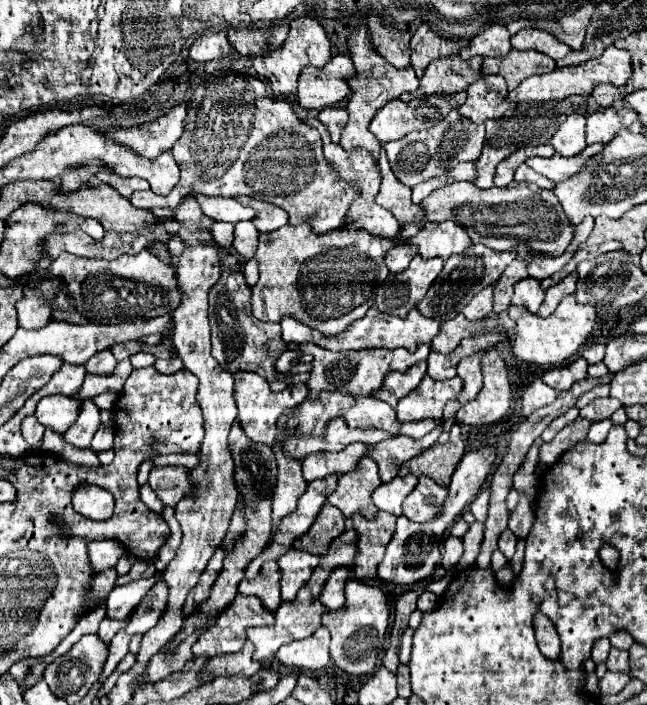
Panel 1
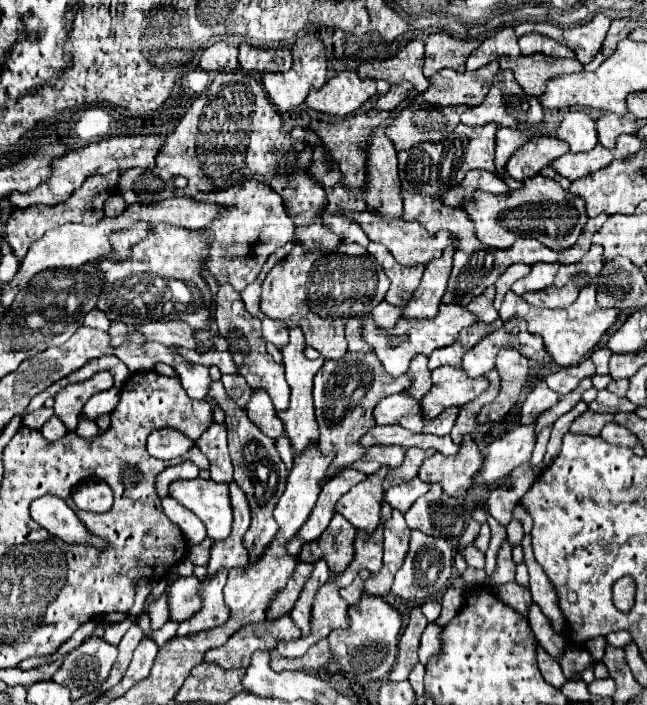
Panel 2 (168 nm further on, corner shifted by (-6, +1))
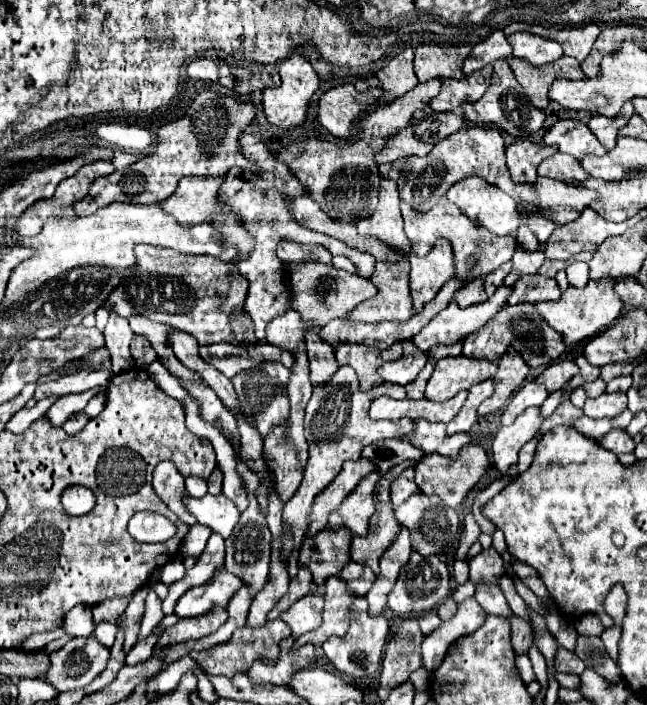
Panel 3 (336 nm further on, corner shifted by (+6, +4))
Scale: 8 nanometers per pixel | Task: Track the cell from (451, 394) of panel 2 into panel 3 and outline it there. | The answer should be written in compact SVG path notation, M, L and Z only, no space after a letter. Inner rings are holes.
M468 356L442 358L436 362L436 370L428 380L426 398L444 402L456 396L460 390L494 378L498 364L490 360L472 360Z

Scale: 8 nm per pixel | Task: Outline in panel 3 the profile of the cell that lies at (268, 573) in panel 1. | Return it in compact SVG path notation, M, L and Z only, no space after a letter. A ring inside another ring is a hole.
M302 566L300 572L298 572L298 576L290 580L288 592L286 592L286 594L280 598L280 602L268 612L268 620L278 618L278 616L280 616L282 612L286 612L296 600L300 600L300 596L308 596L308 592L312 592L310 584L312 584L312 572L308 572L308 568Z

